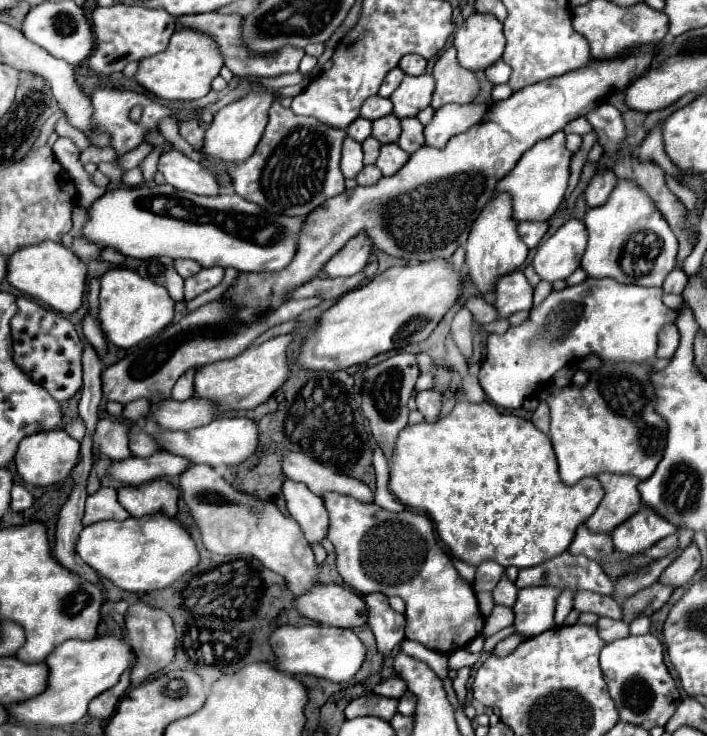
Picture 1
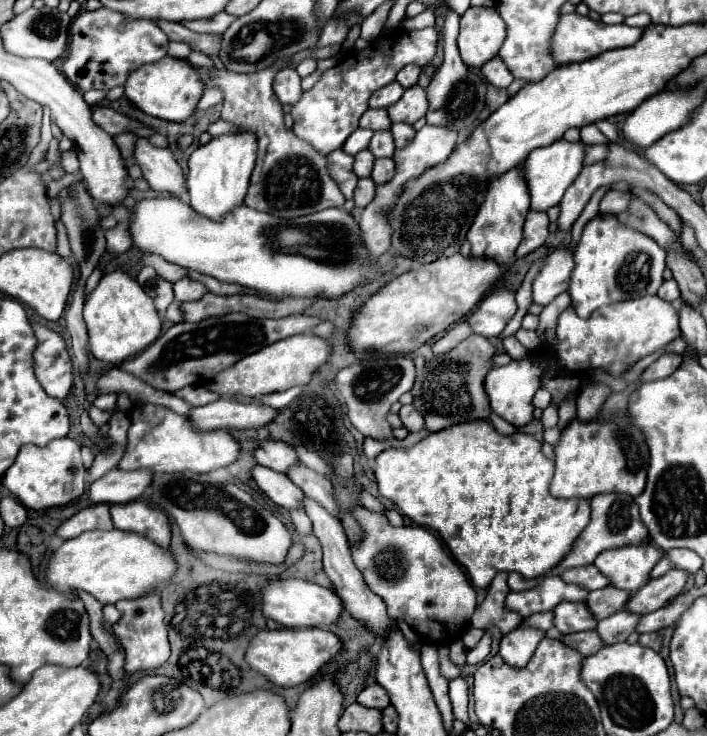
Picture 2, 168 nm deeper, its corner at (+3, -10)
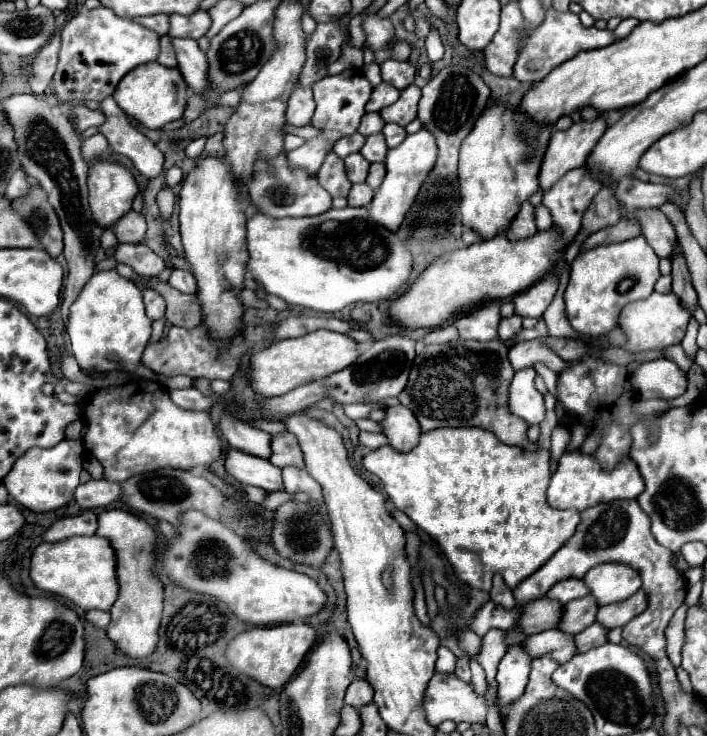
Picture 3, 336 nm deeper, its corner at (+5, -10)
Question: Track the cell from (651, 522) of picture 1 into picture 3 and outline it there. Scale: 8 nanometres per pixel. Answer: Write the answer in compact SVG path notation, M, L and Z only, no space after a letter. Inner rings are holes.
M600 563L586 573L584 583L600 605L628 599L642 587L640 573L624 567L624 563Z

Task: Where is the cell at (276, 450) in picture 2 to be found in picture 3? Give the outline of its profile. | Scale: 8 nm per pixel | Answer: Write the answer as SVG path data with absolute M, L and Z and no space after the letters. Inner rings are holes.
M228 415L222 417L220 429L222 429L222 435L226 437L226 441L230 443L230 447L236 447L238 451L244 451L248 455L270 459L272 437L268 433L264 433L262 429L256 429L248 423L236 421Z

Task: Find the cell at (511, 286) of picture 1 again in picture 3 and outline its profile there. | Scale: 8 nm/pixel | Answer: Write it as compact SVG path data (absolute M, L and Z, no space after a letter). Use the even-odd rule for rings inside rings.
M492 301L488 305L482 305L480 309L460 317L454 321L460 339L474 339L474 341L492 341L498 337L498 325L500 325L500 303Z

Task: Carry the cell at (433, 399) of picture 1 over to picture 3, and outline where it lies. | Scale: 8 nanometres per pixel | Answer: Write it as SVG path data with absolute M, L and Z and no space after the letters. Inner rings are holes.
M404 405L388 407L382 427L384 427L384 435L390 441L390 447L394 447L400 453L414 449L420 439L420 425L416 423L412 411L408 411L408 407Z

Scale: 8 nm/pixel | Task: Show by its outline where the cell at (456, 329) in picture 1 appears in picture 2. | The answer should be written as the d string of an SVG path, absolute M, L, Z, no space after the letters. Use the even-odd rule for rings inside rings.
M470 335L468 339L464 339L462 343L458 343L452 351L448 351L446 355L442 355L442 357L434 357L432 361L426 361L426 365L424 365L424 369L418 373L418 377L416 377L416 383L414 383L414 387L412 387L412 397L414 397L414 401L412 401L412 405L418 409L418 411L422 411L422 417L424 417L424 429L426 431L440 431L440 429L446 429L446 427L452 427L452 425L458 425L458 423L468 423L468 421L478 421L478 419L484 419L484 421L490 421L490 413L492 413L492 409L490 409L490 401L488 401L488 395L486 395L486 389L484 389L484 377L488 375L488 371L494 367L494 355L496 355L496 347L486 339L486 337L482 337L482 335ZM430 363L436 363L436 367L438 369L430 369ZM428 369L430 369L430 373L438 373L438 375L428 375Z

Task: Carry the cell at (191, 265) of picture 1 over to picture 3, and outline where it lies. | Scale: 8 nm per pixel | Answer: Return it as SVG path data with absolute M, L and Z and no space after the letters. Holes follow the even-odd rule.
M120 243L114 249L114 259L118 263L130 265L142 277L156 277L166 269L166 261L144 243L138 243L138 245Z

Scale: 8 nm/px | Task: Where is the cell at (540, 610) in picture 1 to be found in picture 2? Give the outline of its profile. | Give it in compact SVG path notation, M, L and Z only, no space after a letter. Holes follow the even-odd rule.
M514 629L512 633L506 633L502 637L498 653L504 659L504 663L508 663L510 667L526 667L542 637L544 637L544 631Z

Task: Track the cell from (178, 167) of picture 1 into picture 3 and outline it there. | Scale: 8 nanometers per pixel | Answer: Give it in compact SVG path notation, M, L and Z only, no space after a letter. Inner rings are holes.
M114 97L100 101L100 111L106 115L106 123L100 127L100 133L108 139L110 149L118 155L128 157L144 177L156 179L158 175L162 175L162 151L144 133L130 125L128 117L116 105Z

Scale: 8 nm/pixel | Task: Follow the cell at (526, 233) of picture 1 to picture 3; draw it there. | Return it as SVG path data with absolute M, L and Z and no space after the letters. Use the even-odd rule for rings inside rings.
M526 201L520 207L520 213L512 221L510 229L506 231L506 237L510 241L520 241L520 239L530 239L536 235L536 221L534 221L534 207Z

